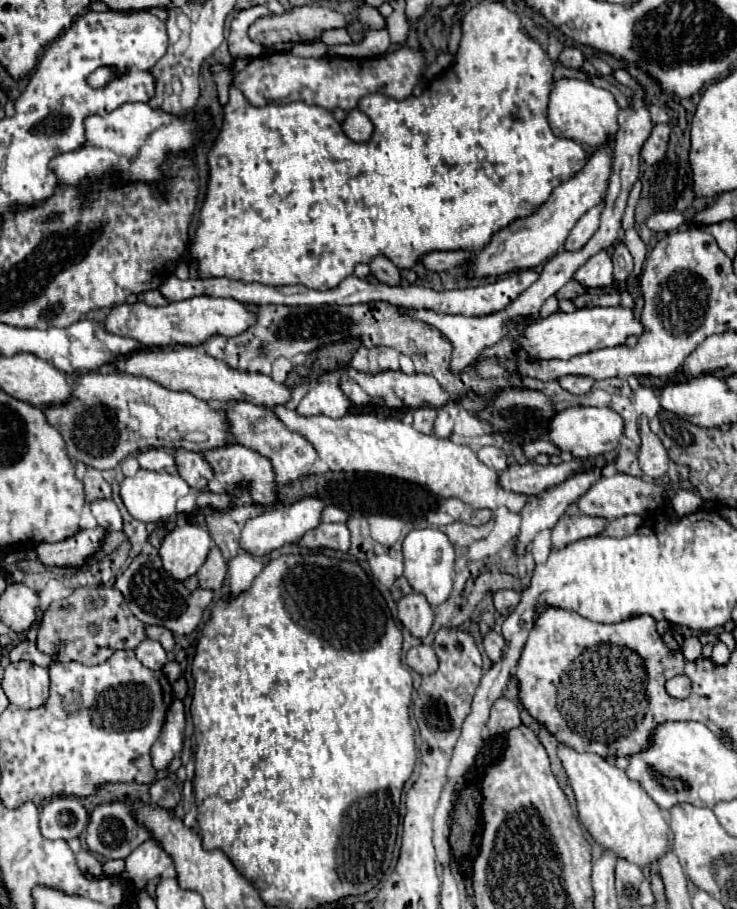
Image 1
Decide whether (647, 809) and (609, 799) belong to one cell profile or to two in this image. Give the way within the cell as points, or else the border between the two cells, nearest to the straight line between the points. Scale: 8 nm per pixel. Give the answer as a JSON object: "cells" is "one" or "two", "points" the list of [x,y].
{"cells":"one","points":[[634,804]]}

